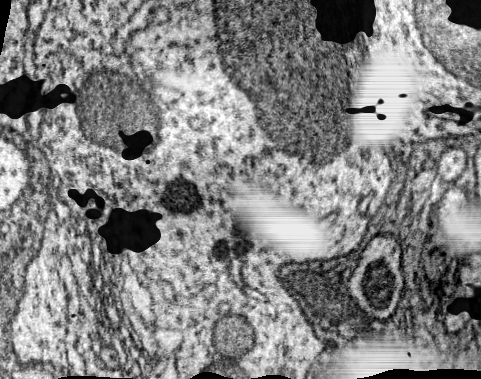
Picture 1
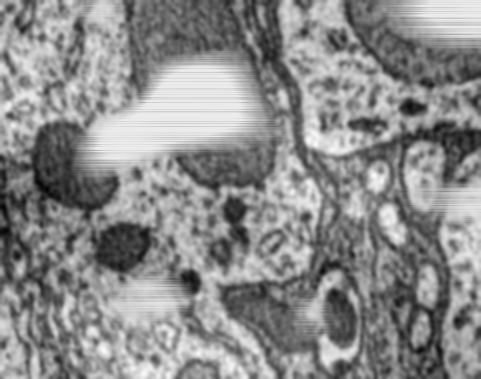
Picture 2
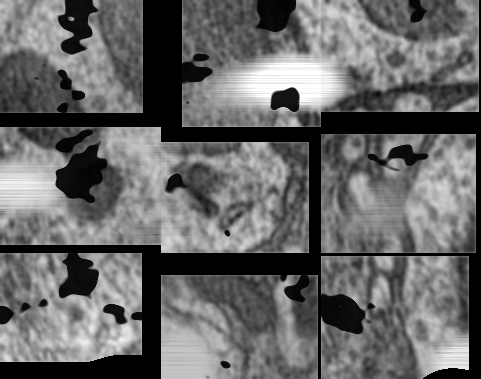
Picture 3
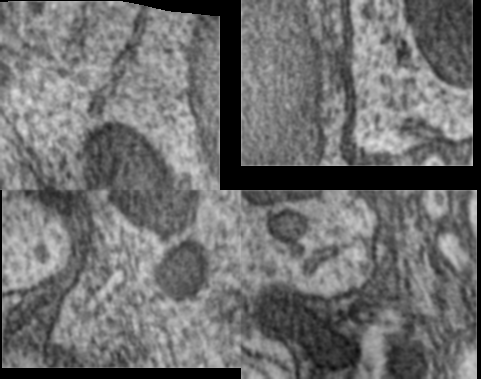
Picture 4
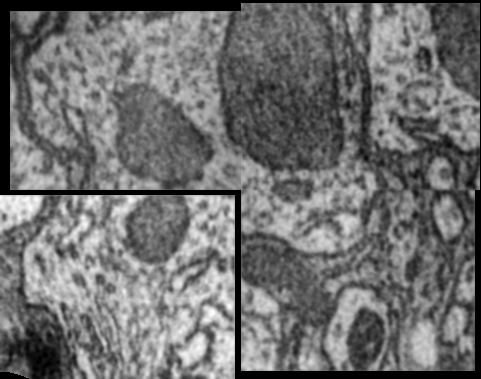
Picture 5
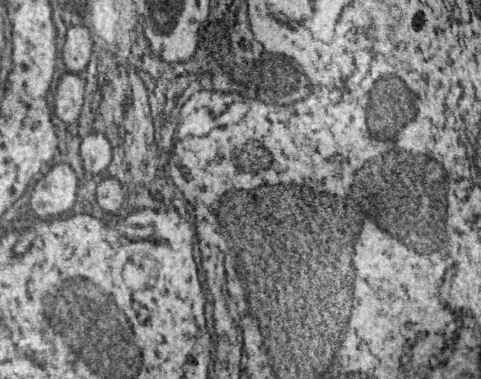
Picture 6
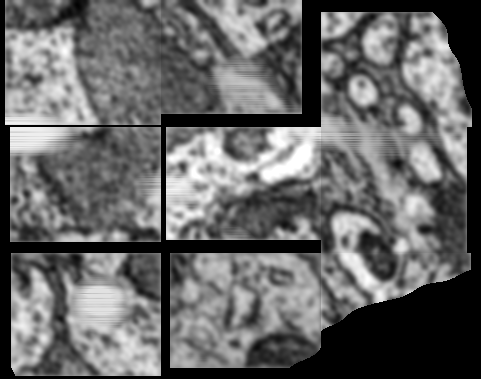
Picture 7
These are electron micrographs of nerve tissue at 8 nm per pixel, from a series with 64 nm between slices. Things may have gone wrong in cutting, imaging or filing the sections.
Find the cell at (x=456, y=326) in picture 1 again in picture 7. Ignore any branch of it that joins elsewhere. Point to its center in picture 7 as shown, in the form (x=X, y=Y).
(x=423, y=157)

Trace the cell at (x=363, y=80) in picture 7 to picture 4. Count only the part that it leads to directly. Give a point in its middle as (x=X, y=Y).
(x=453, y=249)

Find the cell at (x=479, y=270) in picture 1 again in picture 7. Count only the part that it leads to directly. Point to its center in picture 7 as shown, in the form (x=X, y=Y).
(x=411, y=123)

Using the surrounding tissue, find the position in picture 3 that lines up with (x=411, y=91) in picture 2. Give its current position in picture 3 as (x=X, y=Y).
(x=396, y=43)

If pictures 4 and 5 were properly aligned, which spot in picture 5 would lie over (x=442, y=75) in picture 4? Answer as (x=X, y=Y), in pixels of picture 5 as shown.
(x=458, y=85)

